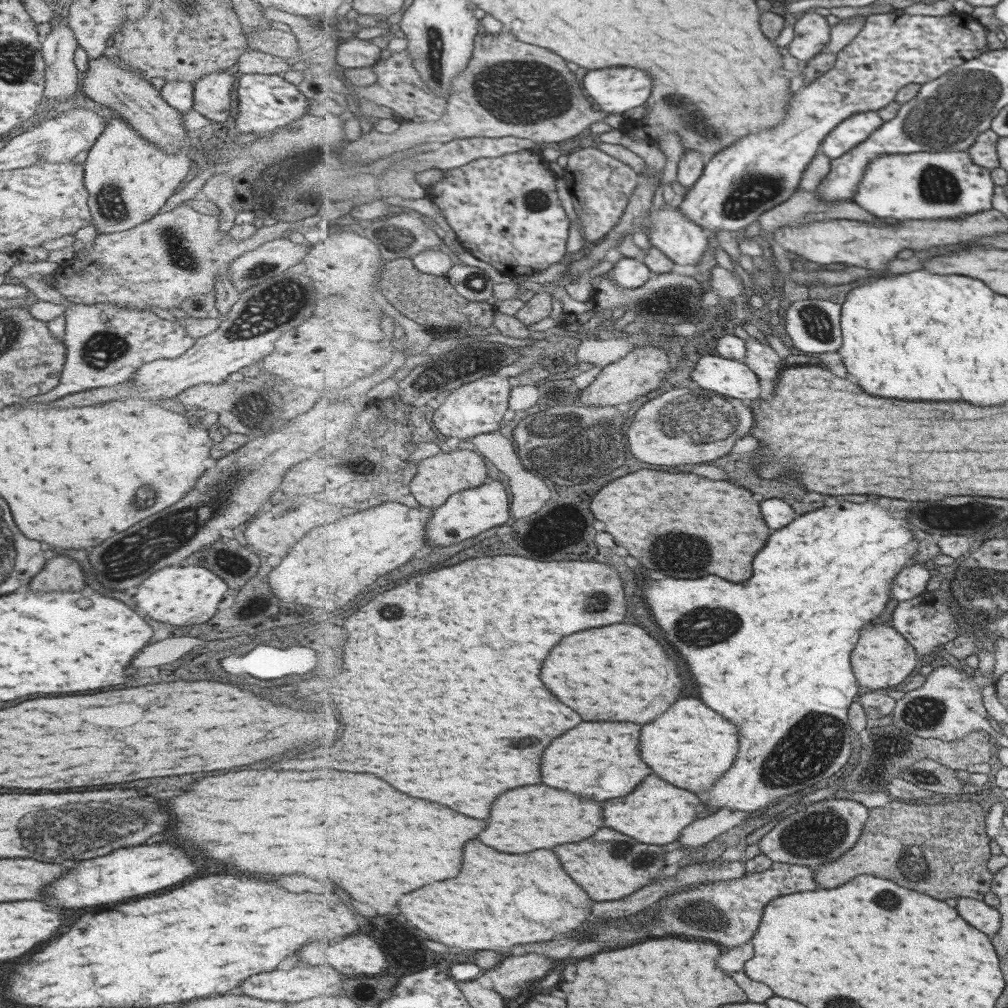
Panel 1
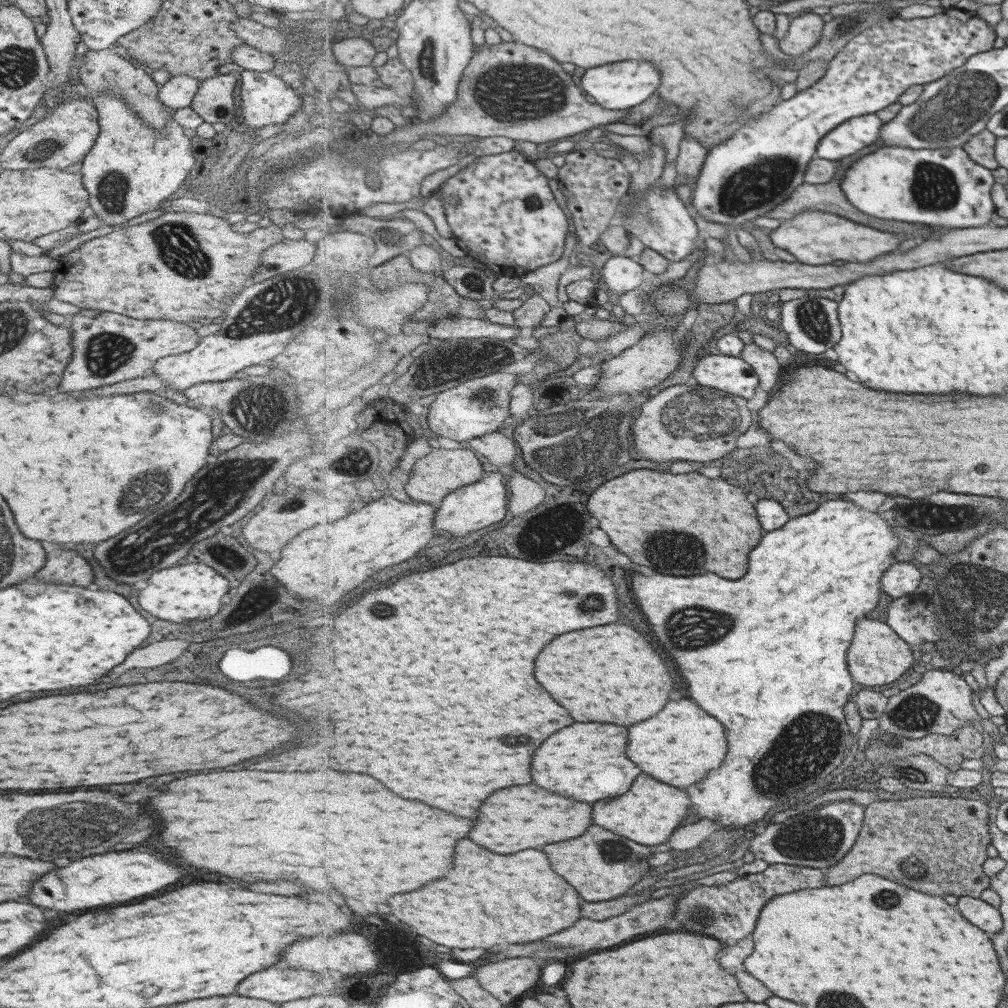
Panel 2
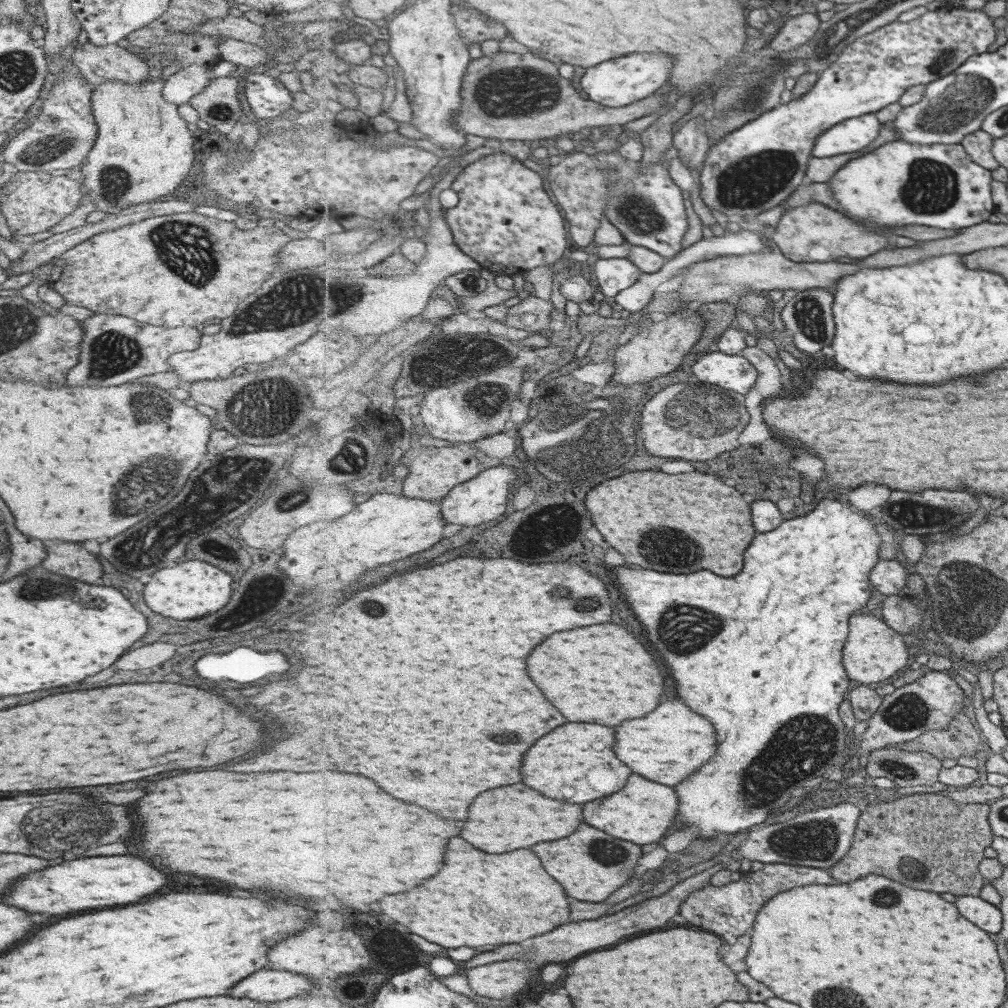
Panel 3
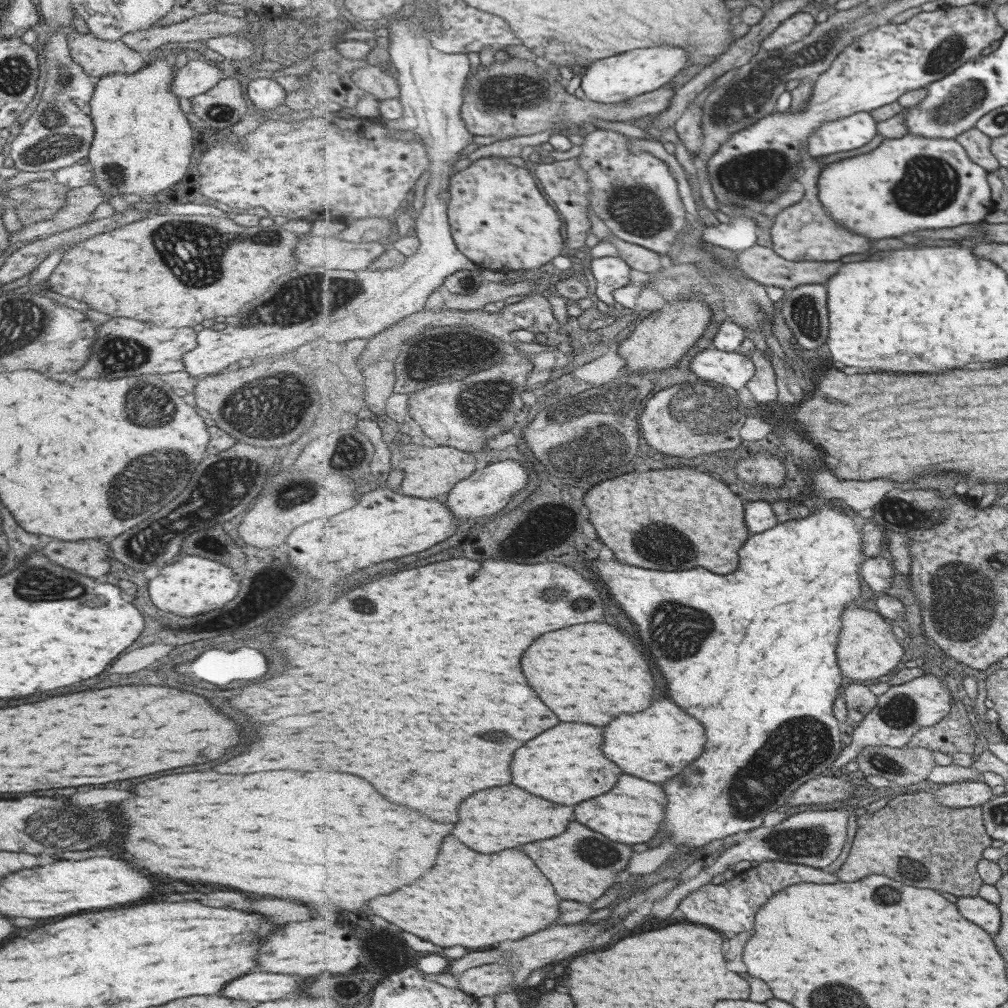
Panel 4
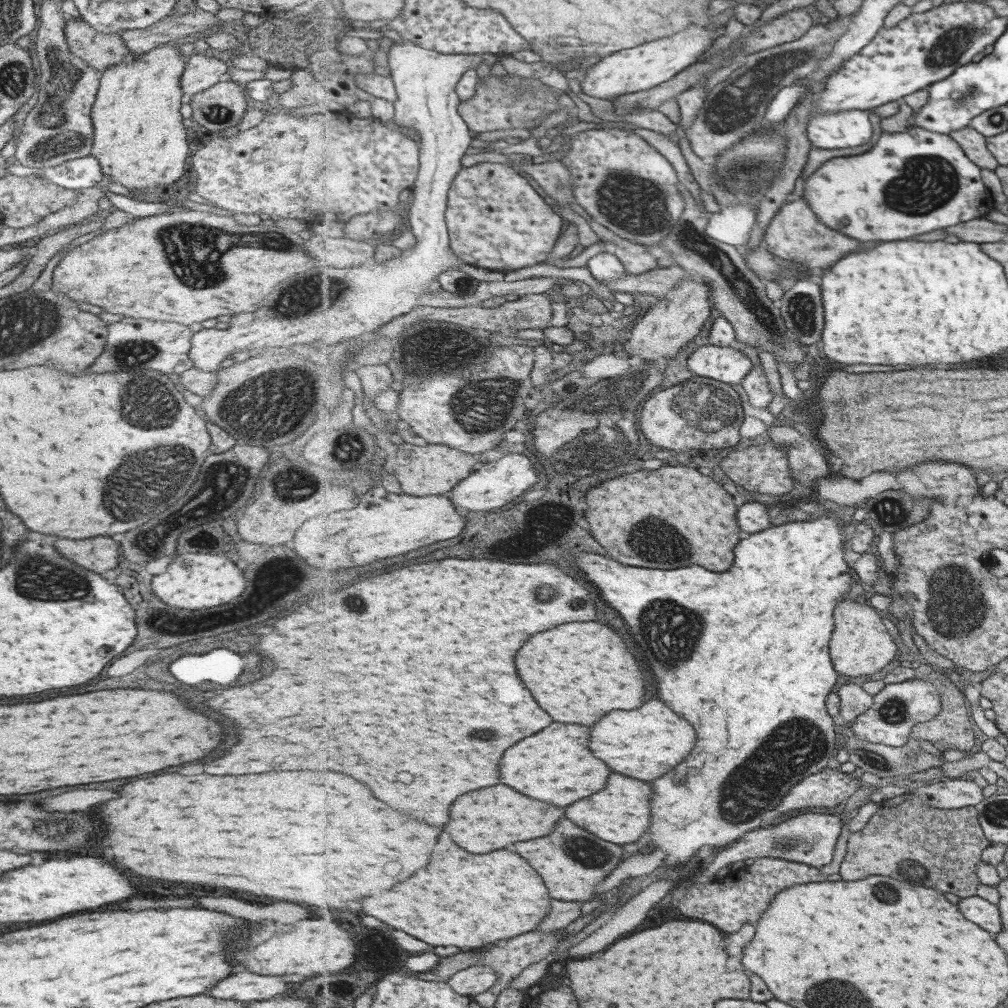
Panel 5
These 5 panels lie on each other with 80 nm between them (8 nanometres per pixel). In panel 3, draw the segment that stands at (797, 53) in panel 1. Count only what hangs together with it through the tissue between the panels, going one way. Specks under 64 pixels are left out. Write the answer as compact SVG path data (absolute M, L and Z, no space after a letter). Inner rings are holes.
M801 14L788 18L768 46L779 52L791 52L809 42L820 30L817 14Z

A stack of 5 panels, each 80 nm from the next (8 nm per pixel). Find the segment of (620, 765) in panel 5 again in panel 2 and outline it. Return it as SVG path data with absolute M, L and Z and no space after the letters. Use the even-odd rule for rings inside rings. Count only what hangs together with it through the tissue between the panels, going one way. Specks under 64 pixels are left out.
M693 700L669 702L665 712L653 720L631 726L629 734L629 756L633 756L647 774L677 788L689 788L705 780L711 770L723 766L727 752L729 740L725 740L725 726Z

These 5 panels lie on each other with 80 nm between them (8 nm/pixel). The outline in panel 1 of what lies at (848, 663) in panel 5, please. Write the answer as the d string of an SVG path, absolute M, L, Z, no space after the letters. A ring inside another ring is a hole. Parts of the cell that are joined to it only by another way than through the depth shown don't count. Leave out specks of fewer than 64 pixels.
M869 624L865 632L861 634L861 644L857 646L857 652L853 652L853 670L862 687L868 689L888 689L903 684L905 678L909 678L922 656L895 627L883 624Z

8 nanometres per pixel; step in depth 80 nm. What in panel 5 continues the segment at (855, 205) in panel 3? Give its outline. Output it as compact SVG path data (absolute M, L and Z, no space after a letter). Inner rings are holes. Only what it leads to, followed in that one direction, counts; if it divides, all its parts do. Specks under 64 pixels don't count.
M915 126L907 132L884 132L880 141L863 154L827 160L810 178L805 179L803 190L802 198L811 205L815 216L819 214L823 224L863 242L905 240L933 230L943 230L985 217L985 212L991 208L980 165L968 157L968 153L951 135Z

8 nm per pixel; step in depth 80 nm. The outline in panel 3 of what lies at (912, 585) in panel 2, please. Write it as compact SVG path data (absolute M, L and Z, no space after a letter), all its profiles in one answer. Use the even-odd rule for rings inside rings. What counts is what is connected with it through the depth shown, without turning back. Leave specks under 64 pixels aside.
M882 559L876 566L871 580L873 580L875 589L880 593L886 596L897 595L909 584L909 576L911 576L912 571L903 566L897 559Z

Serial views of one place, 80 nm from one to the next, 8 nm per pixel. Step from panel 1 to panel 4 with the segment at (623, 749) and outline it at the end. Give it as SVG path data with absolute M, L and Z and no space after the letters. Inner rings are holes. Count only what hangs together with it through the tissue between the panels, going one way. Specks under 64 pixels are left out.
M559 724L557 728L543 732L537 740L531 740L517 752L517 760L513 760L513 784L541 798L549 796L549 800L569 806L613 790L623 770L605 756L603 734L605 728L591 724Z

